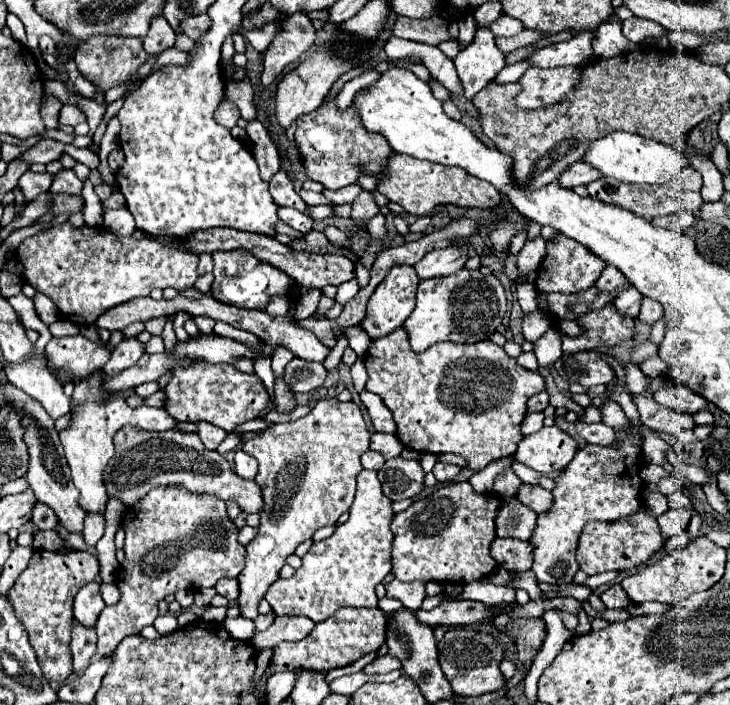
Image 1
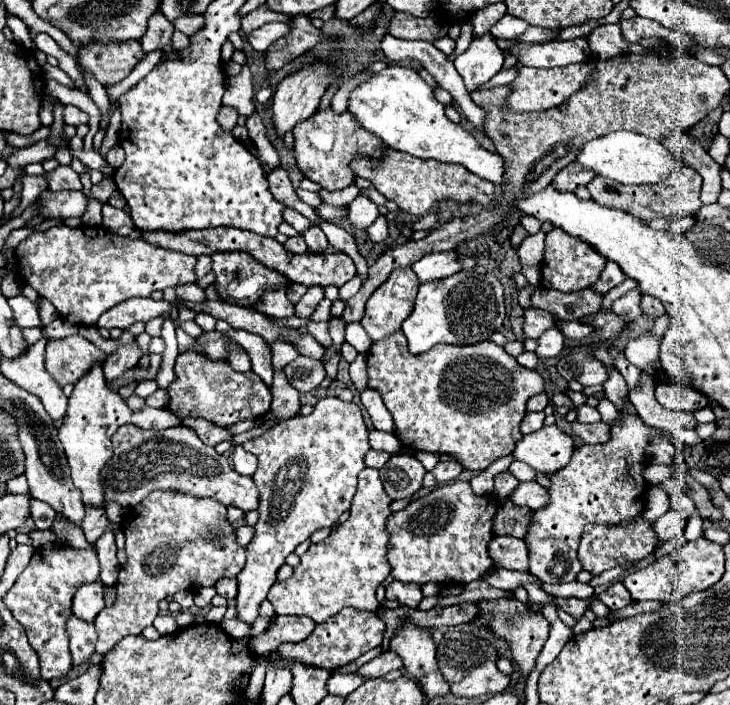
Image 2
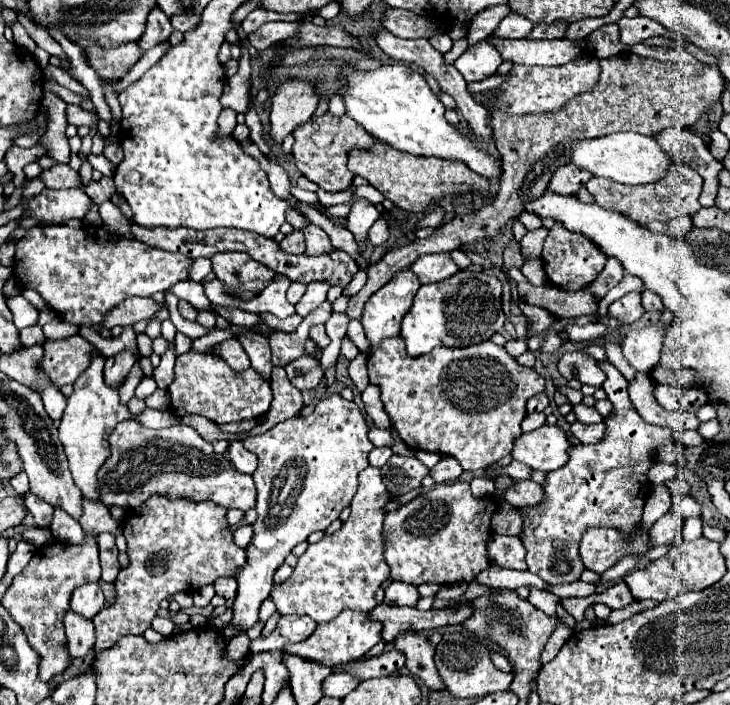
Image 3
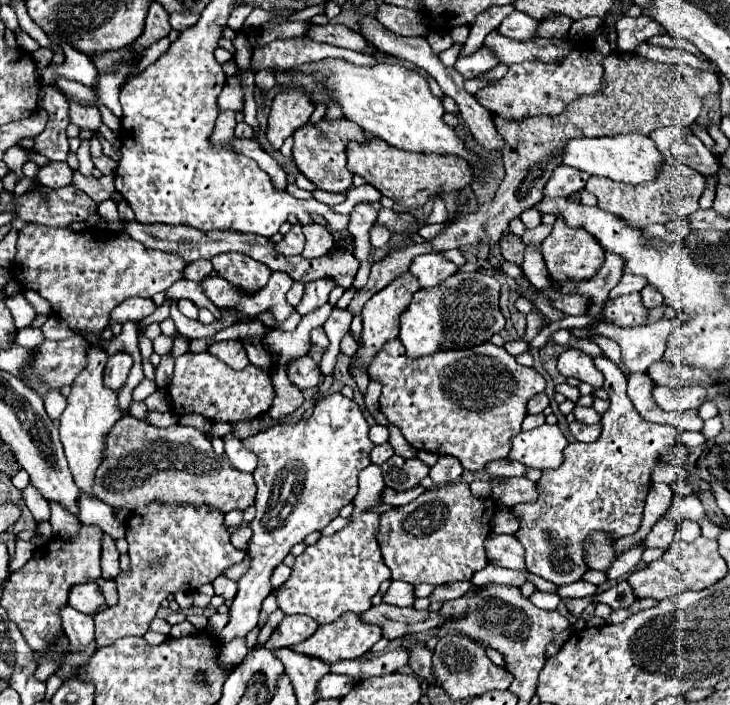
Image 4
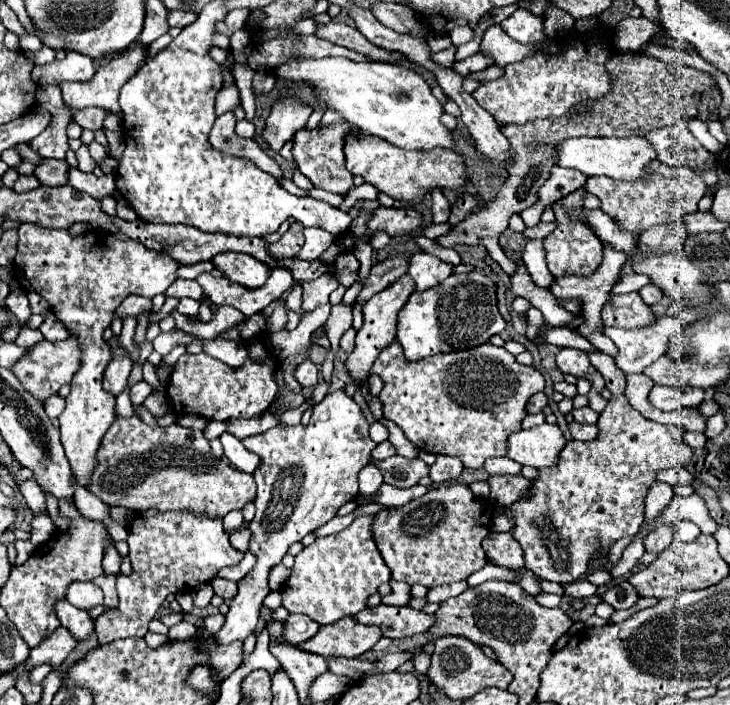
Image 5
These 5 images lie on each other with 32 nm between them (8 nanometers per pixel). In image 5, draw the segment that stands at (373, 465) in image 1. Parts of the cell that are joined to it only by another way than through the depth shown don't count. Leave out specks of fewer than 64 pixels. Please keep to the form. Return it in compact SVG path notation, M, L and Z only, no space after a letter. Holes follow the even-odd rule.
M386 440L386 442L378 444L378 446L372 450L372 460L376 460L376 462L382 462L382 460L390 458L392 454L396 454L396 450L394 450L394 446L392 446L392 444Z

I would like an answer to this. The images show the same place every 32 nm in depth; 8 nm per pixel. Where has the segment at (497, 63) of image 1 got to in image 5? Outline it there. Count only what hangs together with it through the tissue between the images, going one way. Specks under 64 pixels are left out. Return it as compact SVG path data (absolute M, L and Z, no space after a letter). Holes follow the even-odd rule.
M474 54L470 58L464 58L464 60L458 60L454 64L454 70L462 76L468 76L468 74L474 74L474 72L480 72L480 70L486 70L494 66L494 60L486 60L486 54Z

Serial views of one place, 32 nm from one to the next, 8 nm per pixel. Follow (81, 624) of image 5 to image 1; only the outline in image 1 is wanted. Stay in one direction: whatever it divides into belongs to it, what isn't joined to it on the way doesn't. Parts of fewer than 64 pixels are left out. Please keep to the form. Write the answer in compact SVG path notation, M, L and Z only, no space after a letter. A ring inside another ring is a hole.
M74 622L70 650L74 658L74 672L84 672L96 654L96 632L92 628L84 628L80 622Z

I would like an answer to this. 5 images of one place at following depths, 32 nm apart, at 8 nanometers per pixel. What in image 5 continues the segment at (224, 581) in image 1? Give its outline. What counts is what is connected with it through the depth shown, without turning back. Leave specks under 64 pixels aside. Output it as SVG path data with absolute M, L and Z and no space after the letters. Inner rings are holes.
M214 578L210 584L212 584L216 596L220 596L220 598L224 598L224 600L232 600L232 598L236 596L236 582L232 582L232 580Z

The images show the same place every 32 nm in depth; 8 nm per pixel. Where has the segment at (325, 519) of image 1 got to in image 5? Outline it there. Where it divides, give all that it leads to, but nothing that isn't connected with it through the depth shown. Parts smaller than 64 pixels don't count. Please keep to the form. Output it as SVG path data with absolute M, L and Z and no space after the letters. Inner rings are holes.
M336 390L328 394L322 402L318 402L312 410L310 422L298 424L298 426L274 426L262 434L244 438L244 446L260 456L260 466L254 472L256 484L258 484L258 496L254 500L256 504L256 516L248 524L252 530L250 538L250 552L256 556L254 568L238 582L238 594L234 596L230 604L230 612L226 614L226 624L222 630L216 634L218 644L230 644L234 640L244 640L250 632L254 632L258 618L260 618L260 608L262 600L270 594L268 586L268 574L270 570L282 562L284 554L288 548L296 542L300 542L306 534L314 532L316 528L324 526L328 520L332 520L338 512L338 508L350 500L356 498L358 494L358 472L370 464L370 452L376 446L370 436L368 436L368 422L358 408L358 404L348 398L342 390Z

